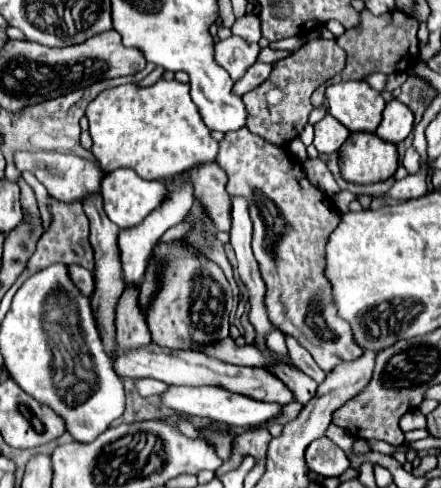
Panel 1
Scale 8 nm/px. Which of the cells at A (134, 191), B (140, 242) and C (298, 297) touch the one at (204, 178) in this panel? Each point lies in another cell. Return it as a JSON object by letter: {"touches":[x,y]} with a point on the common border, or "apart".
{"A":"apart","B":{"touches":[191,183]},"C":{"touches":[227,177]}}

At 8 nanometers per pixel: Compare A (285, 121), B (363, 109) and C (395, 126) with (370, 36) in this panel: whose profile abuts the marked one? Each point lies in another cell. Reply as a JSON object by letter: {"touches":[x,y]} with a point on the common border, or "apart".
{"A":{"touches":[344,59]},"B":{"touches":[348,80]},"C":"apart"}

